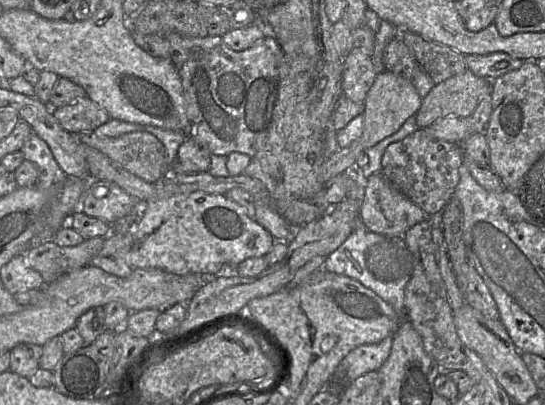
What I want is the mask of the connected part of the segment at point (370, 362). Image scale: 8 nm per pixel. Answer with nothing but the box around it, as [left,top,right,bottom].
[335,335,393,381]

